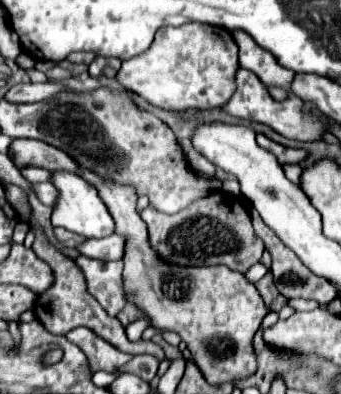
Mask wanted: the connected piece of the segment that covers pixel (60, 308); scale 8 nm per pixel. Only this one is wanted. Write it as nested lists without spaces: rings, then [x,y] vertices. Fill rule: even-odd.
[[[37,230],[37,236],[35,236],[35,242],[33,242],[33,252],[45,260],[51,270],[53,270],[53,284],[49,286],[49,290],[45,290],[43,294],[37,296],[35,300],[35,316],[37,320],[41,318],[41,324],[45,326],[47,332],[51,334],[67,334],[69,330],[77,328],[77,326],[85,326],[89,330],[93,330],[97,336],[101,336],[103,340],[107,340],[109,344],[113,344],[115,348],[123,350],[123,352],[129,352],[129,354],[155,354],[159,360],[163,360],[163,350],[149,342],[149,340],[139,340],[139,342],[129,342],[127,336],[125,336],[125,328],[121,326],[121,322],[113,316],[109,316],[97,300],[93,300],[89,294],[87,294],[87,288],[85,288],[85,278],[81,274],[81,270],[75,266],[75,262],[71,258],[65,258],[59,250],[55,250],[47,238],[43,236],[41,230]]]

